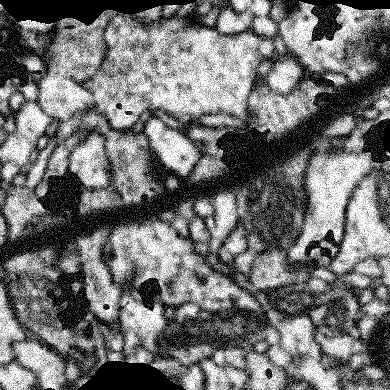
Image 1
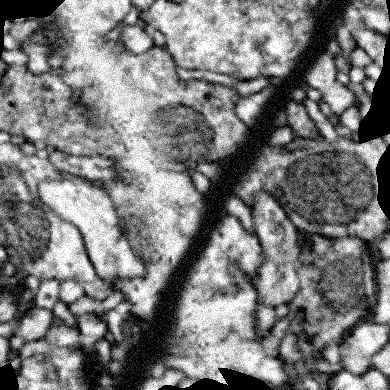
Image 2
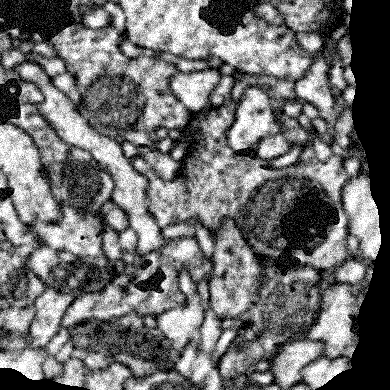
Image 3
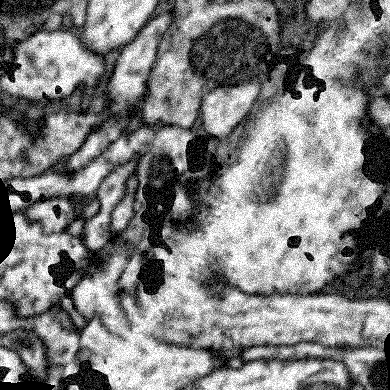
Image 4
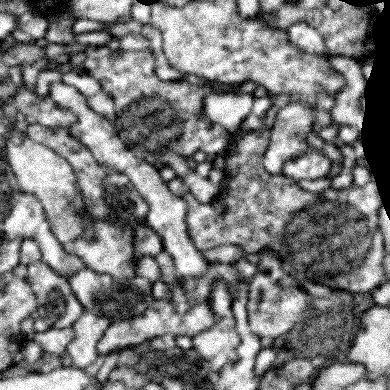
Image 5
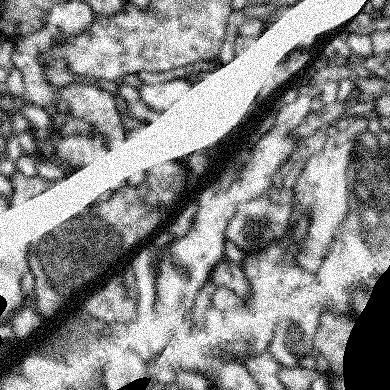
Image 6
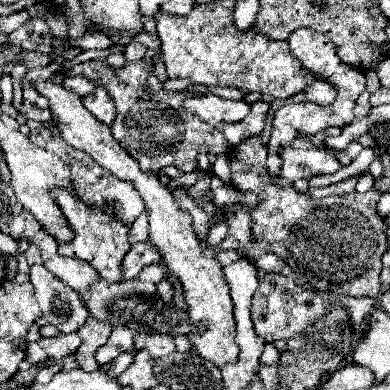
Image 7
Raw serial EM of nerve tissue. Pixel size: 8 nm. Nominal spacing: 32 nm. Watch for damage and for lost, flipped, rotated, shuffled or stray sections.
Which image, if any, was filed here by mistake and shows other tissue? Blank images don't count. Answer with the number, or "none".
4

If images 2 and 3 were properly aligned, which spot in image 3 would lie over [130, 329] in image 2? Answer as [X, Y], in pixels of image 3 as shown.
[15, 282]

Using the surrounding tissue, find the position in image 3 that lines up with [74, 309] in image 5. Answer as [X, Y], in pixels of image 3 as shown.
[36, 286]

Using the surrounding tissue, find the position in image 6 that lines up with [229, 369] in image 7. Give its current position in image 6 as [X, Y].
[138, 359]

